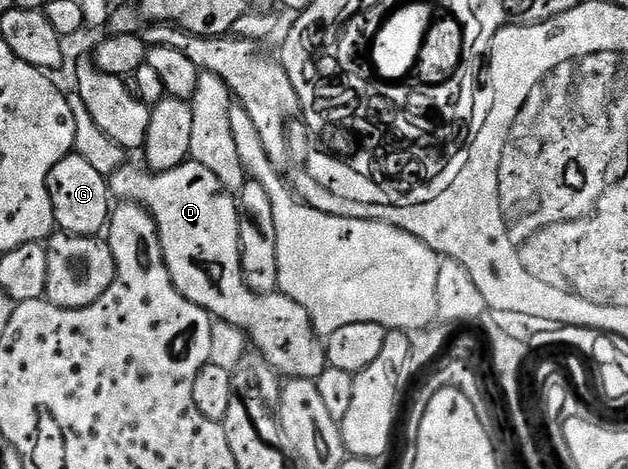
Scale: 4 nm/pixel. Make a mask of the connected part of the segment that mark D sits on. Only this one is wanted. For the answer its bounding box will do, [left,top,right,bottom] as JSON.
[129,160,327,379]

